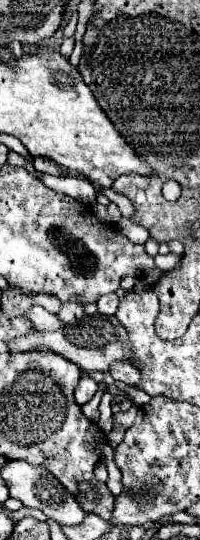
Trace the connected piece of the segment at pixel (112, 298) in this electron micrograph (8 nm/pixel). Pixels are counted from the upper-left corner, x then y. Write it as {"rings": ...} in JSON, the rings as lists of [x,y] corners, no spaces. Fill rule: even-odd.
{"rings":[[[116,293],[104,295],[104,297],[100,297],[100,299],[96,301],[96,305],[98,305],[98,311],[100,311],[102,315],[114,315],[116,309],[118,309],[118,295],[116,295]]]}

